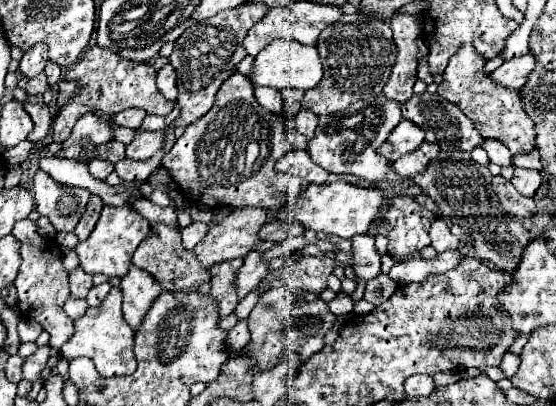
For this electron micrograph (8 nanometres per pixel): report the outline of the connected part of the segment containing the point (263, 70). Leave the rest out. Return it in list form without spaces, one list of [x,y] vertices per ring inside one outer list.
[[[274,40],[256,56],[250,82],[254,86],[270,86],[276,90],[286,90],[286,88],[308,90],[322,80],[322,74],[324,74],[324,68],[322,68],[318,50],[314,46],[304,46],[300,42],[290,42],[290,40]]]

